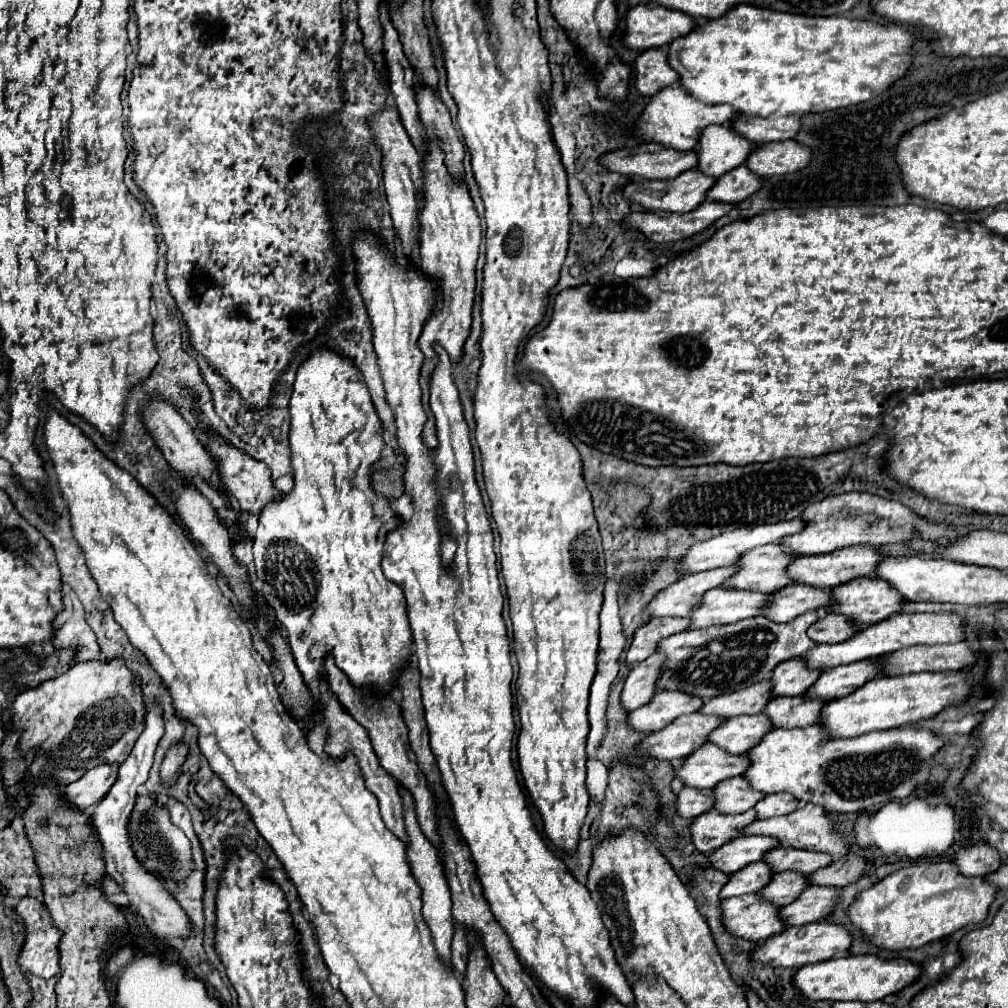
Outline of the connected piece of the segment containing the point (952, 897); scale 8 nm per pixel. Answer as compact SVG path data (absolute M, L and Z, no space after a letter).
M920 863L886 875L872 887L858 893L846 915L862 935L886 951L918 949L946 937L964 925L980 923L994 901L996 887L982 877L964 877L954 863Z

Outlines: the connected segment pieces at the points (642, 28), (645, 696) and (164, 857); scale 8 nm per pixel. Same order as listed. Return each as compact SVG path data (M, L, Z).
M636 5L626 13L626 31L622 33L620 41L638 51L662 47L672 39L686 35L694 23L696 21L682 11Z
M650 655L650 659L644 659L642 663L636 663L624 683L620 703L626 711L634 711L636 707L642 707L650 701L654 695L654 683L658 679L660 667L662 667L664 655Z
M138 795L128 819L128 837L138 863L146 867L146 871L154 873L156 879L170 879L178 883L194 871L190 841L180 827L170 823L170 811L166 811L166 805L160 805L154 795Z

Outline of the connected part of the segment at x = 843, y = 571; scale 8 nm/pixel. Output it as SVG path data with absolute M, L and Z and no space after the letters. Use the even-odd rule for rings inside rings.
M858 545L858 547L844 547L842 551L830 551L826 555L800 555L794 559L794 567L790 567L790 579L794 583L806 583L812 587L822 587L822 589L832 589L840 583L846 583L856 577L876 577L874 575L874 565L880 561L880 555L876 549L868 545Z

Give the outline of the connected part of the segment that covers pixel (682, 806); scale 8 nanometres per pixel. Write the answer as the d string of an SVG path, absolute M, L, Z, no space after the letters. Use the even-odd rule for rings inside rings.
M682 787L680 793L676 793L676 813L686 819L694 819L700 813L710 811L714 805L712 789L692 789L692 787Z

